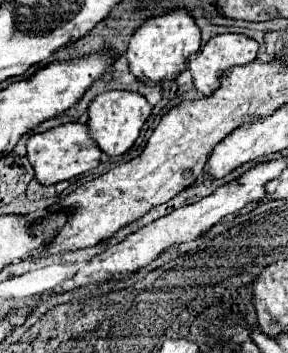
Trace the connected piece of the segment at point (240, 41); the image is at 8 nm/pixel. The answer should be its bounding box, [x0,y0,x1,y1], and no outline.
[189,34,259,96]

